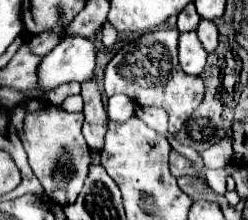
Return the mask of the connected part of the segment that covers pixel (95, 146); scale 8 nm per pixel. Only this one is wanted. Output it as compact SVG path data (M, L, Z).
M89 80L89 84L83 84L81 96L85 100L85 124L83 124L83 136L89 144L89 148L99 154L103 150L103 140L107 134L107 112L101 102L101 92L97 86L97 80Z

